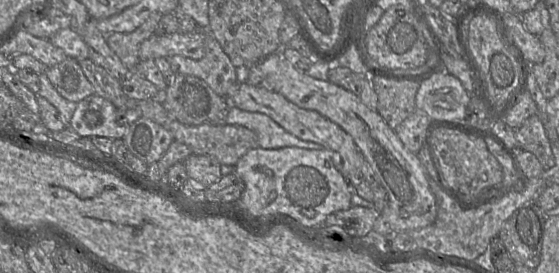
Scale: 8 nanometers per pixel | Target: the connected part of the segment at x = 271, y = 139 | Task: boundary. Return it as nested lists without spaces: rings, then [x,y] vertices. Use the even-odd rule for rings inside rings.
[[[231,104],[226,124],[243,126],[253,131],[257,135],[258,147],[262,149],[299,147],[321,150],[324,148],[318,143],[299,139],[265,114],[244,111]]]

